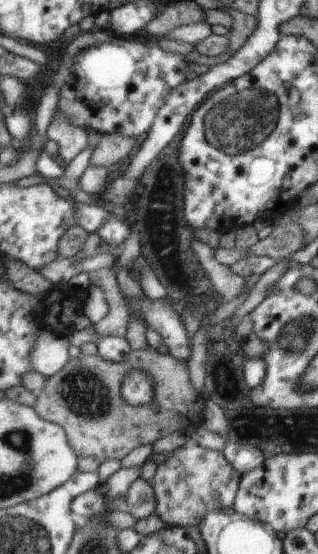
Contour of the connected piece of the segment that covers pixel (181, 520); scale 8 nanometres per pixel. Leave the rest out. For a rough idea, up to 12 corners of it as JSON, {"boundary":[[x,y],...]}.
{"boundary":[[190,439],[159,465],[155,512],[198,526],[233,509],[242,477]]}

